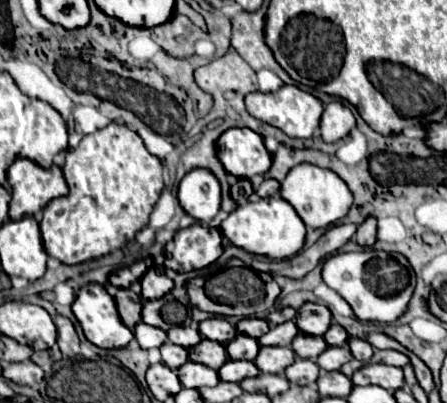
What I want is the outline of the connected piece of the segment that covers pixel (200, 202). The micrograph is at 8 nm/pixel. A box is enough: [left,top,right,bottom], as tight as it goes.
[177,169,221,223]

